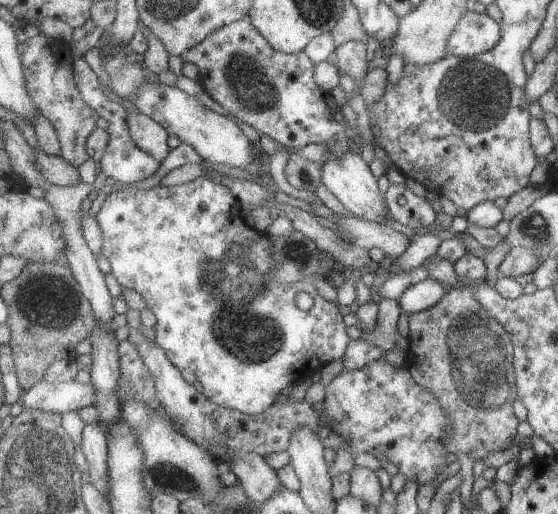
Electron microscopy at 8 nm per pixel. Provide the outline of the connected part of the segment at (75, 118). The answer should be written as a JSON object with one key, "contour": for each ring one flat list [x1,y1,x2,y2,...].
{"contour":[[39,31,37,36,19,45,19,53,21,61,24,61,29,93,32,93,33,101,37,102,41,113,57,129,61,141,61,157,75,167,83,165,90,157,88,139,97,129,100,115,88,101,85,101,80,86,77,85,76,67,70,43,60,38,47,37]]}

